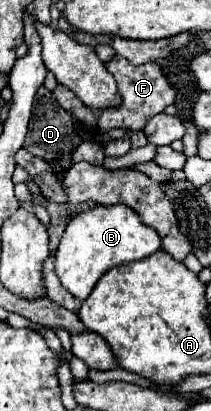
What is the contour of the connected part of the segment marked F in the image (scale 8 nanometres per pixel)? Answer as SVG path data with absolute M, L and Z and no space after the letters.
M114 58L110 64L106 64L106 68L112 72L112 76L116 78L118 82L118 90L120 90L120 96L122 96L122 106L116 108L116 110L88 110L70 90L66 90L64 86L58 84L58 88L54 90L54 96L58 100L58 104L72 112L74 116L78 116L88 128L94 130L94 134L104 134L112 128L124 128L124 130L142 130L146 126L146 122L164 112L166 106L174 104L176 100L176 90L168 84L168 80L164 78L164 74L160 72L158 64L156 62L146 62L146 64L140 64L140 66L134 66L130 64L126 58Z

